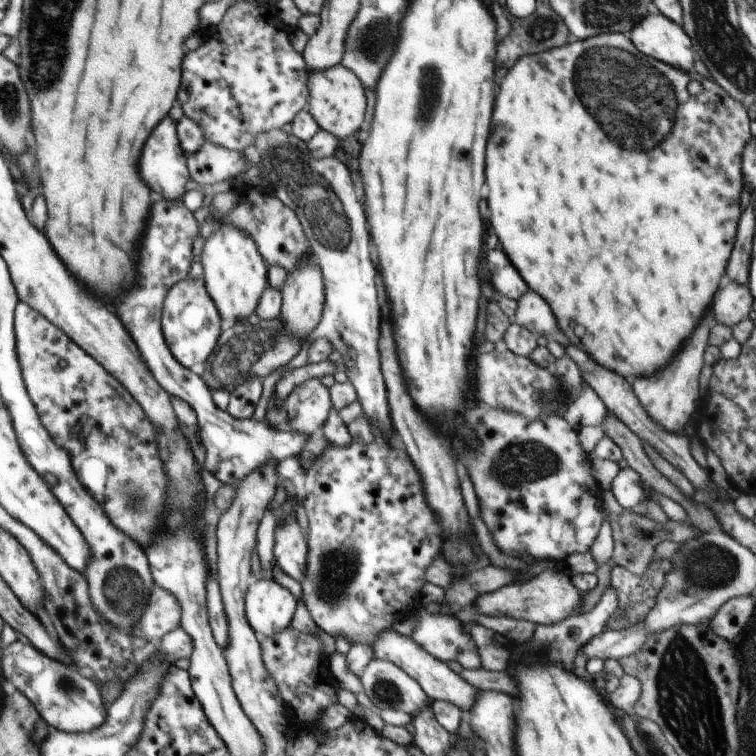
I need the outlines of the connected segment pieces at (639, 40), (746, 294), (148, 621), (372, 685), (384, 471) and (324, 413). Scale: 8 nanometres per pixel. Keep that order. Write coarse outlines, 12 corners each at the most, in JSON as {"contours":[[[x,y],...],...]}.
{"contours":[[[648,13],[628,36],[644,55],[690,72],[696,52],[684,28]],[[730,280],[712,303],[720,324],[733,327],[750,316],[748,286]],[[156,584],[134,635],[162,638],[180,627],[178,600]],[[375,656],[360,682],[379,712],[412,717],[430,696],[404,670]],[[402,444],[305,475],[304,604],[374,649],[444,536]],[[320,379],[295,386],[284,400],[287,427],[311,435],[332,407]]]}

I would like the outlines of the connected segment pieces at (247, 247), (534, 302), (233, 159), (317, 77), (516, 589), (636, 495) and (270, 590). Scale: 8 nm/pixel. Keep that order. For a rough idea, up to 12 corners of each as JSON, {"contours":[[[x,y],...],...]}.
{"contours":[[[244,230],[204,242],[204,284],[225,326],[247,321],[269,286]],[[530,288],[514,322],[537,336],[558,329],[550,305]],[[207,141],[187,155],[199,187],[232,179],[251,166],[242,151]],[[341,64],[307,74],[306,108],[338,140],[364,122],[366,96]],[[550,567],[476,600],[478,612],[554,624],[583,594]],[[622,469],[612,481],[618,504],[631,510],[646,498],[641,476]],[[272,576],[250,582],[245,617],[260,639],[288,628],[294,595]]]}

